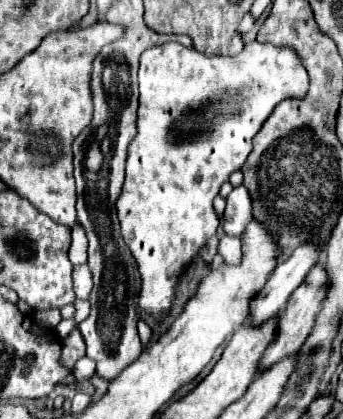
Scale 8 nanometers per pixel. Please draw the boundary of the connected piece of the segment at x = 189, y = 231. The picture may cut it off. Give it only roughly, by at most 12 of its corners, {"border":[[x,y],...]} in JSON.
{"border":[[290,46],[140,58],[116,202],[164,316],[212,200],[310,76]]}

